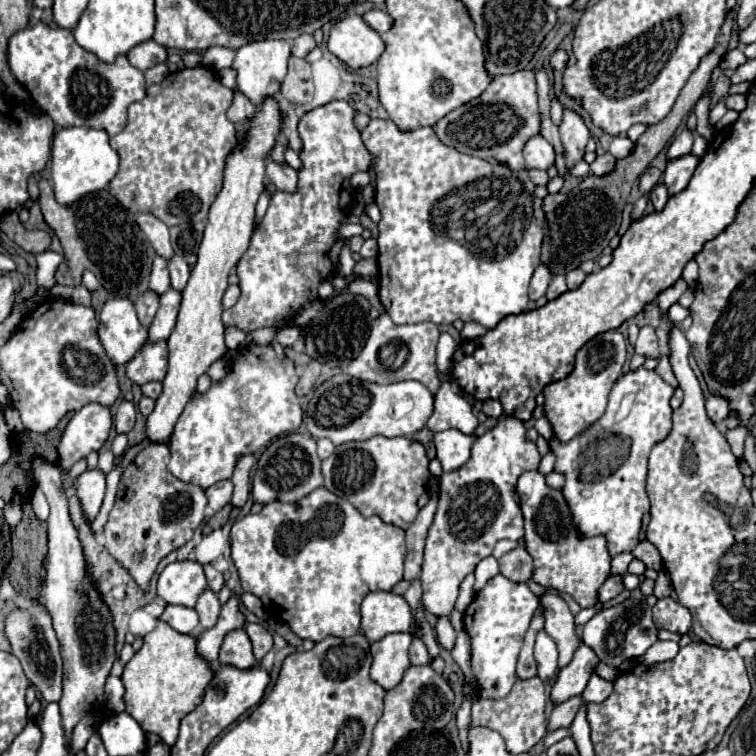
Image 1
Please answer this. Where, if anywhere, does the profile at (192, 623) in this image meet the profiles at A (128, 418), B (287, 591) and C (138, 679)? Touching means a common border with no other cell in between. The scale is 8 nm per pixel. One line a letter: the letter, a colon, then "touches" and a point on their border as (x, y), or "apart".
A: apart
B: apart
C: touches (174, 628)

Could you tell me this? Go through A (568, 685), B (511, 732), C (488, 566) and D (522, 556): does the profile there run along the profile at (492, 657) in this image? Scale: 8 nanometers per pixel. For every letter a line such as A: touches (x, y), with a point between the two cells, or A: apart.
A: apart
B: touches (502, 696)
C: touches (486, 582)
D: touches (512, 580)

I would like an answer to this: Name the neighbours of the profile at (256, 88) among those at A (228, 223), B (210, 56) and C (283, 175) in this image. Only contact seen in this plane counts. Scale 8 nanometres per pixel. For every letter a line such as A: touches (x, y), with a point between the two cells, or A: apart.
A: touches (266, 100)
B: touches (233, 58)
C: apart

